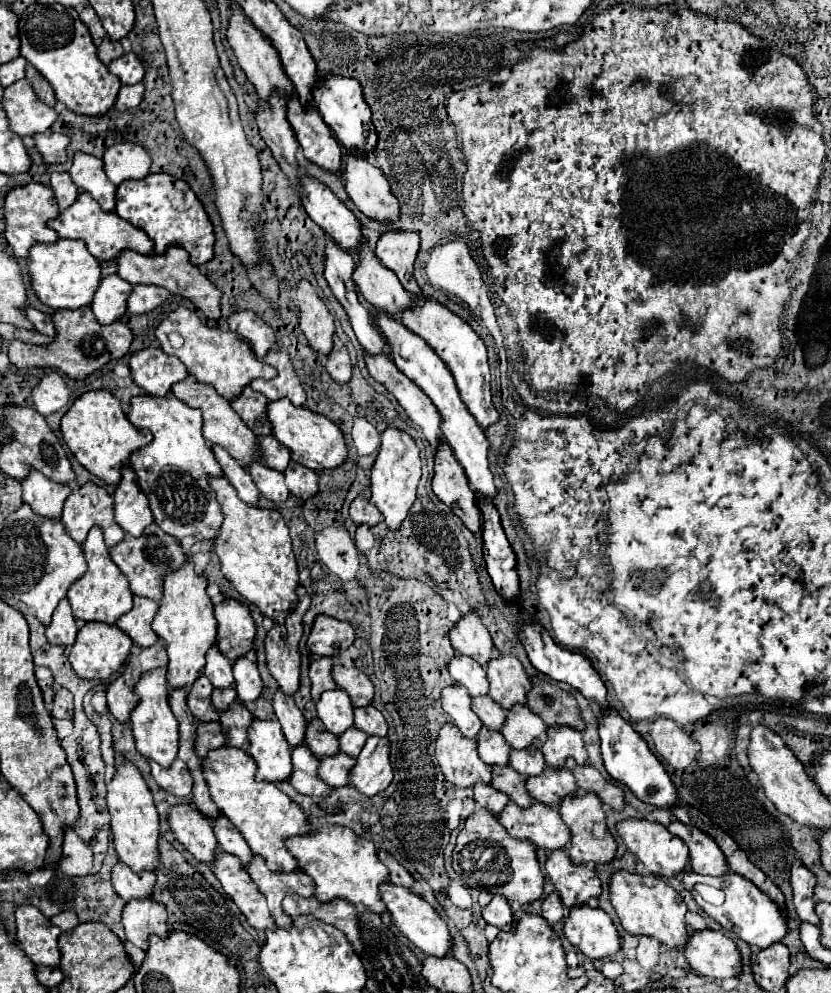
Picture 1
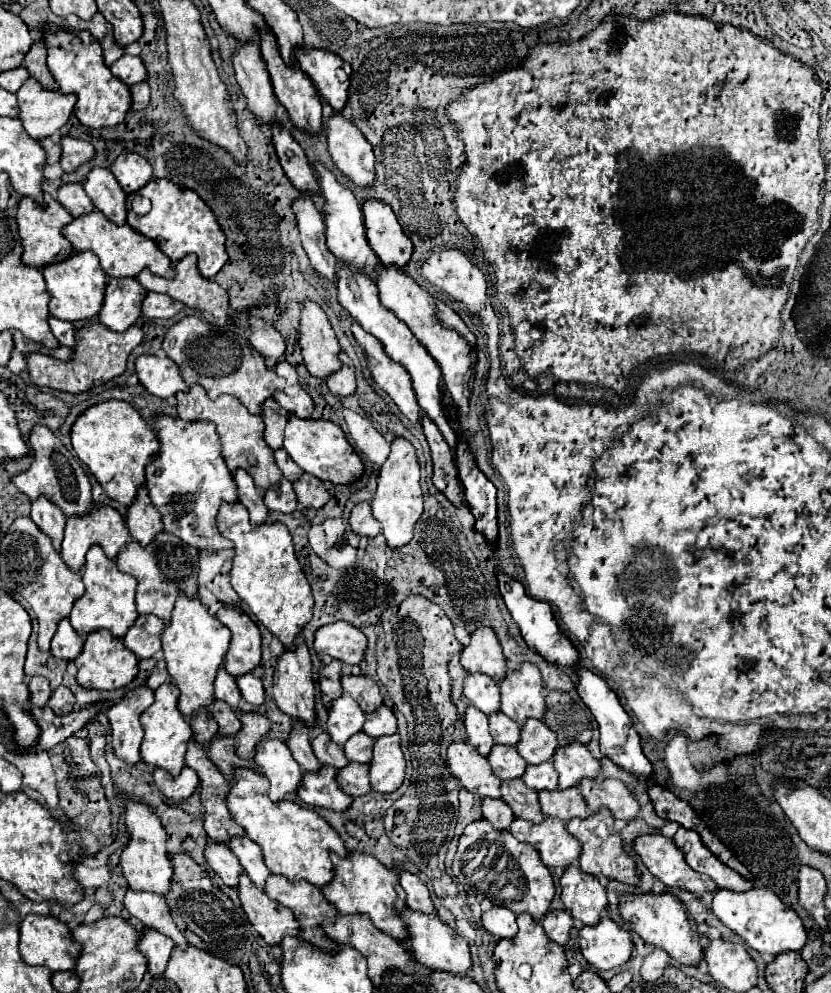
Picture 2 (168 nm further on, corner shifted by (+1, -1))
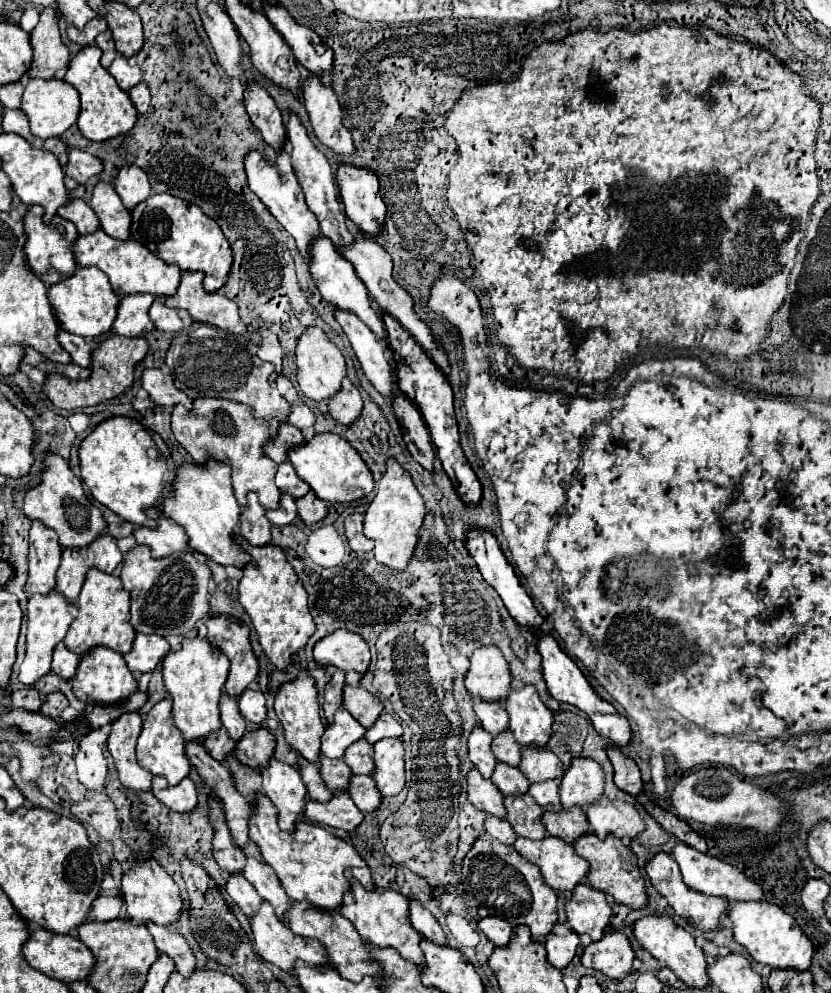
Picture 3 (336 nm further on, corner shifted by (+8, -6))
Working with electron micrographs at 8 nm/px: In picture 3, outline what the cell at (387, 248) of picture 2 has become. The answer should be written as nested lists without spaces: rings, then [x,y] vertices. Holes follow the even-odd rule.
[[[340,165],[336,171],[336,185],[346,215],[354,221],[354,225],[362,233],[378,237],[382,231],[386,205],[378,193],[378,177],[374,171],[368,167]]]

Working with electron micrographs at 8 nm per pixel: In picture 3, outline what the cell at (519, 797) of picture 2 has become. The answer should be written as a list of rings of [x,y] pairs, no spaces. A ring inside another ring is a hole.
[[[530,795],[522,797],[506,797],[504,805],[508,809],[508,823],[520,837],[540,841],[546,837],[546,829],[542,825],[542,809]]]

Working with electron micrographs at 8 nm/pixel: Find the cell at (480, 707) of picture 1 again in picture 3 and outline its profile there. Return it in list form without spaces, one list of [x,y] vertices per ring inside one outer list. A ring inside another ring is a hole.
[[[510,731],[500,733],[500,735],[492,741],[492,751],[494,751],[494,757],[496,757],[500,763],[514,765],[514,767],[520,765],[522,749],[520,749],[520,745],[514,741],[514,737],[512,737]]]

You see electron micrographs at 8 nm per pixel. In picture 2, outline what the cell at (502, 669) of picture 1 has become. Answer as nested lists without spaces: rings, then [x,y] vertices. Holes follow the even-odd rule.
[[[523,662],[517,670],[509,670],[499,682],[501,688],[501,712],[517,724],[525,724],[527,718],[543,718],[545,714],[545,684],[537,666]]]

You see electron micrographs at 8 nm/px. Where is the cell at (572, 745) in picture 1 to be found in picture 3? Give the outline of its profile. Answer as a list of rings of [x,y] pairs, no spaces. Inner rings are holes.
[[[578,757],[572,761],[570,769],[564,773],[560,783],[562,807],[570,809],[574,805],[596,803],[604,793],[604,773],[594,759]]]

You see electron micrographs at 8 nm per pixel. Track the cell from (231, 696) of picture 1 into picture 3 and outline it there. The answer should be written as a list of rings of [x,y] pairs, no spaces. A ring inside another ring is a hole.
[[[222,727],[218,733],[212,733],[212,735],[204,741],[204,747],[206,747],[206,751],[208,751],[216,761],[226,761],[228,755],[234,751],[236,743],[228,737],[226,729]]]

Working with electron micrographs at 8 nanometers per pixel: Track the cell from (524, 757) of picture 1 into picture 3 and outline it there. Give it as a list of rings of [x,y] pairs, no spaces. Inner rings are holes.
[[[544,781],[544,783],[532,783],[530,795],[536,799],[538,805],[542,805],[544,811],[562,811],[560,803],[560,781]]]

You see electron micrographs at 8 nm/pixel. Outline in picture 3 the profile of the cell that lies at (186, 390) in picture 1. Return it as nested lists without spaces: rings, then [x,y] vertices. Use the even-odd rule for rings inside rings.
[[[196,399],[194,409],[188,411],[184,405],[176,405],[172,411],[172,433],[176,441],[190,453],[196,463],[216,459],[232,469],[232,485],[240,507],[246,505],[246,493],[254,491],[260,497],[260,505],[266,509],[280,507],[280,491],[274,485],[278,463],[264,453],[264,445],[270,441],[270,429],[266,421],[252,415],[248,405],[228,399]]]

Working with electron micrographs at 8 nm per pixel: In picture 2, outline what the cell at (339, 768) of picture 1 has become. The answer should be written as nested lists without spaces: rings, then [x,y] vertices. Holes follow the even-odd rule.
[[[349,762],[347,768],[337,770],[337,778],[335,780],[339,780],[339,786],[343,786],[349,796],[363,796],[363,794],[371,792],[369,764]]]

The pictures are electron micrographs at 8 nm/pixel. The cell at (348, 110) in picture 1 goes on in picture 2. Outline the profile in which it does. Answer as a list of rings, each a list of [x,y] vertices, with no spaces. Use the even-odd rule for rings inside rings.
[[[301,48],[295,52],[299,68],[309,76],[319,96],[333,108],[343,112],[351,84],[351,66],[331,52]]]

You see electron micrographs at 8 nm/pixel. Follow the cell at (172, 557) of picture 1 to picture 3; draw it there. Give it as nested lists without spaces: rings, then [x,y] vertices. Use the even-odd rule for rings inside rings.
[[[136,545],[124,555],[120,579],[124,589],[130,591],[130,623],[138,633],[186,637],[196,627],[196,623],[208,615],[208,583],[212,579],[212,571],[206,563],[200,563],[192,553],[174,553],[172,557],[154,559],[148,547]]]

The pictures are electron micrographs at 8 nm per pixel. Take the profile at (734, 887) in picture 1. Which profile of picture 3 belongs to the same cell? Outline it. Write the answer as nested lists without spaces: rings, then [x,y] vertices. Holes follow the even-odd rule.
[[[750,901],[750,903],[736,903],[728,917],[734,923],[734,939],[748,949],[752,959],[758,963],[770,965],[774,969],[796,969],[796,971],[808,971],[814,955],[814,947],[810,939],[804,935],[804,931],[798,927],[792,915],[784,913],[778,905],[772,905],[768,901]]]

